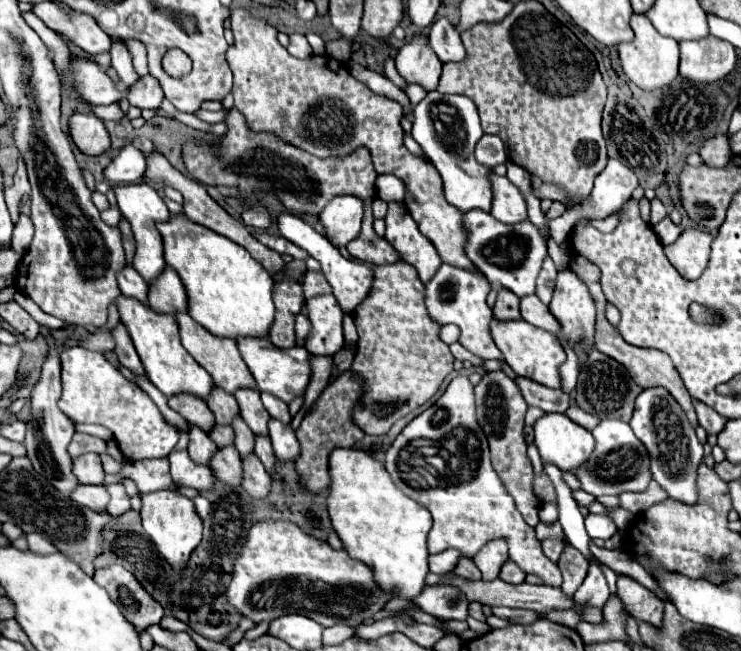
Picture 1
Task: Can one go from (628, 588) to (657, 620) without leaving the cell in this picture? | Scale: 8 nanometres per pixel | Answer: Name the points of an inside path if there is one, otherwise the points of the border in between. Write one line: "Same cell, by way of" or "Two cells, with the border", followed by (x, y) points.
Same cell, by way of (659, 606)

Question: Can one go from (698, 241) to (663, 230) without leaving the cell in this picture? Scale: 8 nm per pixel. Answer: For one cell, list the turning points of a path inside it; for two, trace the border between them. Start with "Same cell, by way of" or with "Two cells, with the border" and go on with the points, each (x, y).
Two cells, with the border (664, 246), (672, 245), (673, 243), (675, 243), (675, 241), (681, 236), (681, 233), (683, 233), (684, 231)

